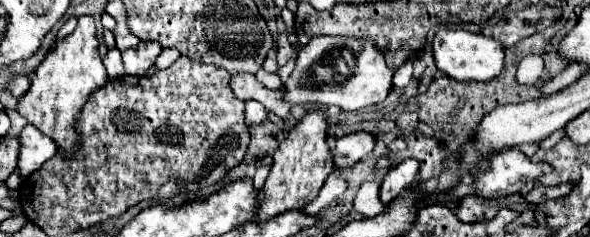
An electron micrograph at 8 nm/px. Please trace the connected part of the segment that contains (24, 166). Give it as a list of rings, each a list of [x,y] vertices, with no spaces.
[[[27,124],[19,134],[21,154],[19,154],[19,170],[23,176],[31,176],[43,162],[51,160],[57,152],[57,144],[53,138],[43,134],[37,126]]]

